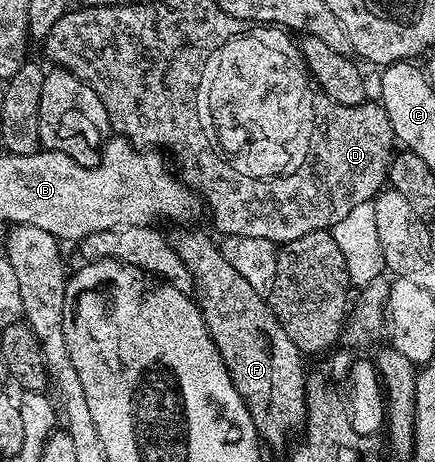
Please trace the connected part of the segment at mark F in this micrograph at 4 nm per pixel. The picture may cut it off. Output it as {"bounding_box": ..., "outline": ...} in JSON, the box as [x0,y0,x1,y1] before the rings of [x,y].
{"bounding_box":[169,228,309,446],"outline":[[[175,228],[170,231],[169,241],[171,247],[177,252],[177,256],[181,256],[181,260],[189,268],[191,273],[191,281],[193,283],[193,294],[197,299],[199,311],[203,313],[205,324],[209,328],[209,336],[213,340],[213,344],[217,348],[217,352],[221,356],[221,360],[225,364],[225,368],[229,372],[229,376],[233,380],[233,388],[237,388],[237,392],[241,396],[241,400],[245,404],[245,408],[249,412],[249,416],[255,425],[255,431],[260,436],[264,443],[267,442],[271,446],[283,446],[287,441],[290,443],[302,431],[303,427],[307,424],[307,379],[309,377],[308,371],[303,371],[303,361],[305,355],[303,351],[297,348],[297,344],[293,344],[293,340],[289,340],[289,332],[285,332],[285,328],[281,328],[281,324],[277,320],[277,316],[271,311],[271,303],[262,294],[258,294],[255,289],[246,282],[245,279],[238,274],[229,264],[229,260],[225,260],[225,256],[221,256],[219,251],[219,242],[216,239],[211,239],[209,235],[202,234],[199,230],[183,230],[187,228]]]}

